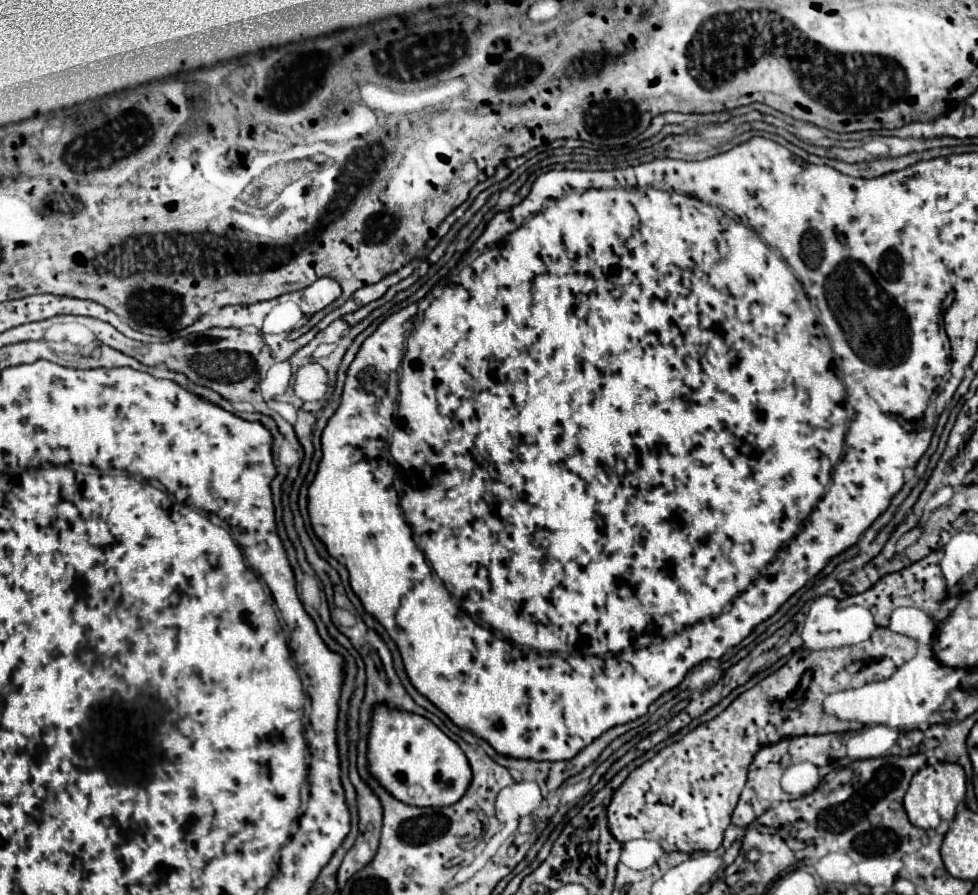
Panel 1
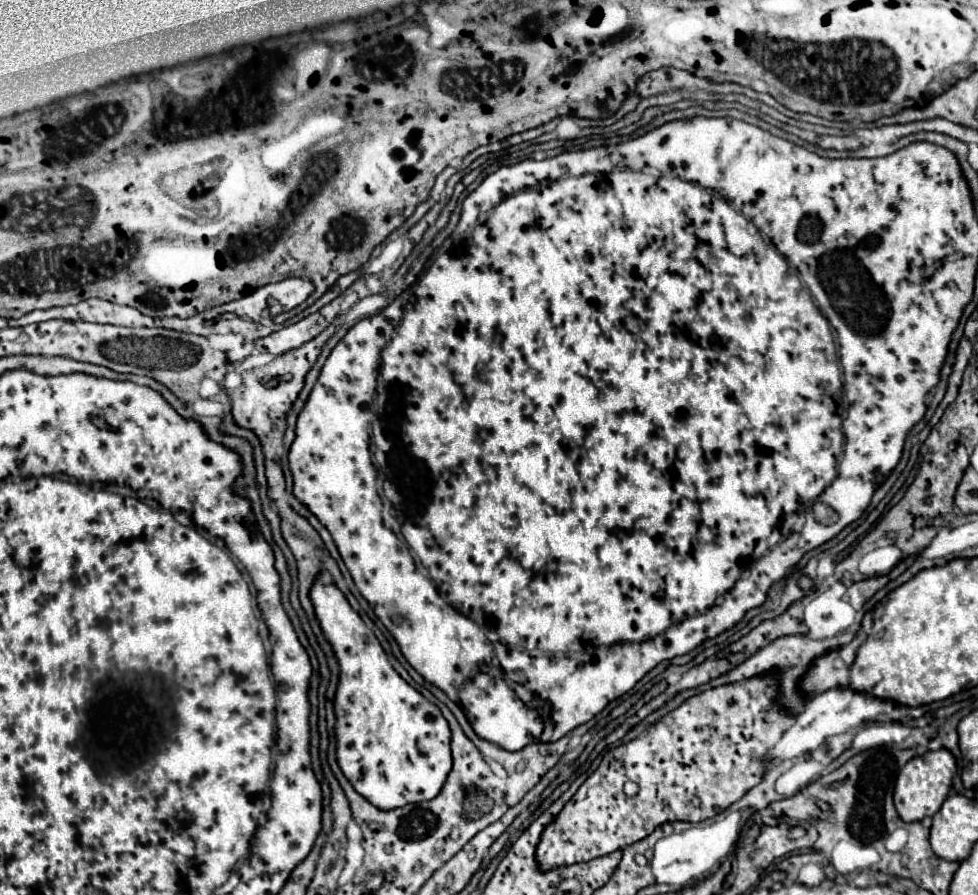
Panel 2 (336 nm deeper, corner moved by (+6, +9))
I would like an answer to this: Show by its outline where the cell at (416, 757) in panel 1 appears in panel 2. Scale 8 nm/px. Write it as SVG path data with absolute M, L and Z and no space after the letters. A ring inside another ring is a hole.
M315 581L311 589L311 601L323 635L333 645L339 659L341 675L335 697L335 733L337 733L337 761L345 777L351 781L355 791L369 799L379 809L397 809L409 803L419 803L433 799L445 785L447 775L453 767L451 757L451 729L441 715L439 707L429 703L421 693L417 693L401 675L391 667L381 643L371 629L365 627L357 611L351 609L345 595L333 583Z

